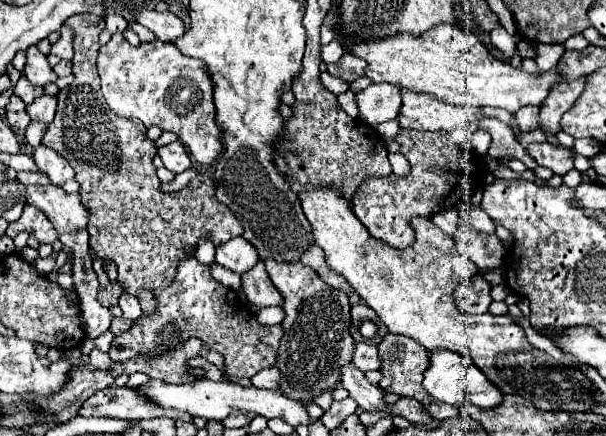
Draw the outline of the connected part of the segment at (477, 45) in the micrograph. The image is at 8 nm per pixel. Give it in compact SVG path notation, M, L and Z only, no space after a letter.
M439 24L419 38L411 34L397 34L371 44L351 42L349 50L369 62L365 76L373 82L391 82L415 92L427 92L449 104L467 104L477 108L493 106L505 108L513 114L527 104L539 106L551 88L563 78L557 66L531 76L521 66L513 68L509 62L493 60L487 46L477 40L475 34L449 24Z

